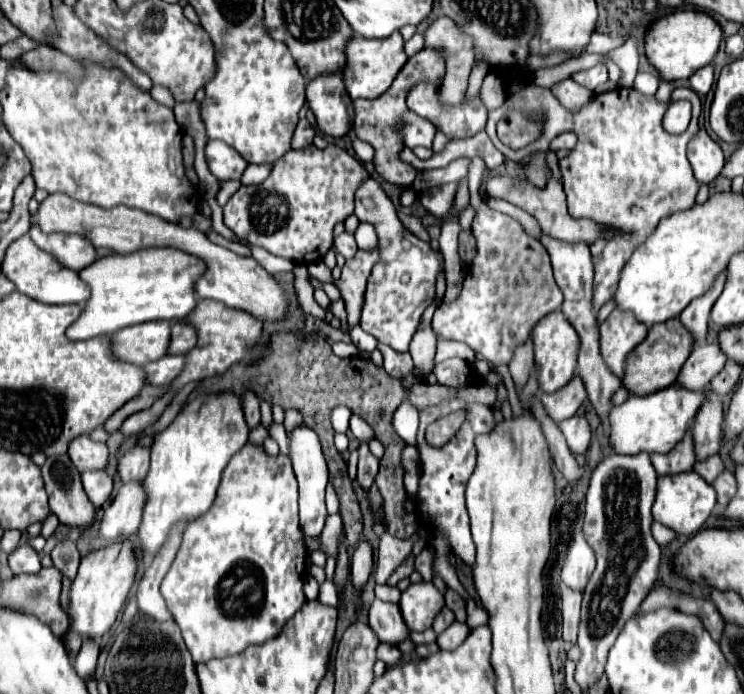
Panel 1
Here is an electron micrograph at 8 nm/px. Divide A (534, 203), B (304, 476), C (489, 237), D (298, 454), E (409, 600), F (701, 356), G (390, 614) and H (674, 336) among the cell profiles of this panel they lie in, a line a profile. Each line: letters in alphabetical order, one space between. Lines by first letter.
A
B D
C
E
F
G
H

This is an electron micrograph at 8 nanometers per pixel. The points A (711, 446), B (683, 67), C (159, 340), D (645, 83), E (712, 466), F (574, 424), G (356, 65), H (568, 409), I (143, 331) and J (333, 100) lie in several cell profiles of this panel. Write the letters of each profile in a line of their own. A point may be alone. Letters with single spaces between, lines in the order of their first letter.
A
B
C I
D
E
F
G
H
J

